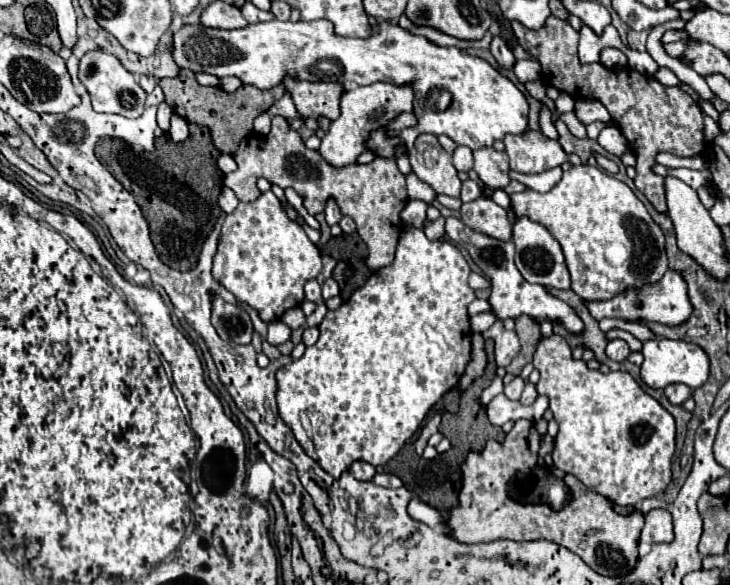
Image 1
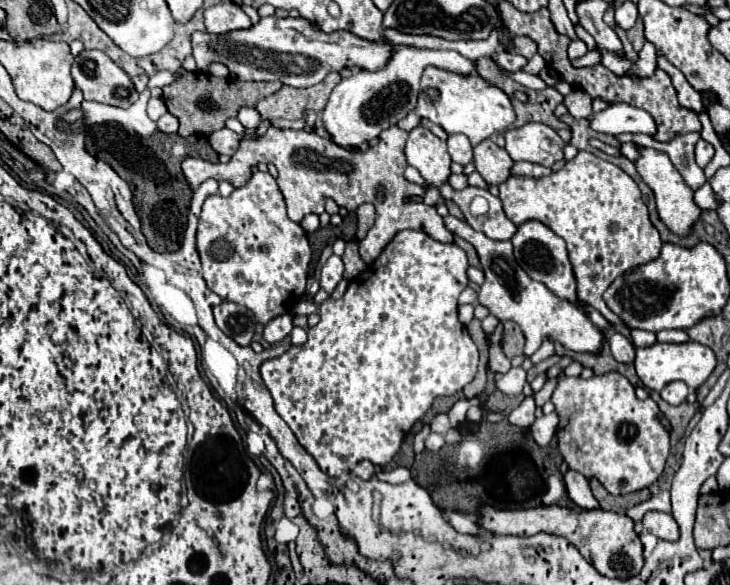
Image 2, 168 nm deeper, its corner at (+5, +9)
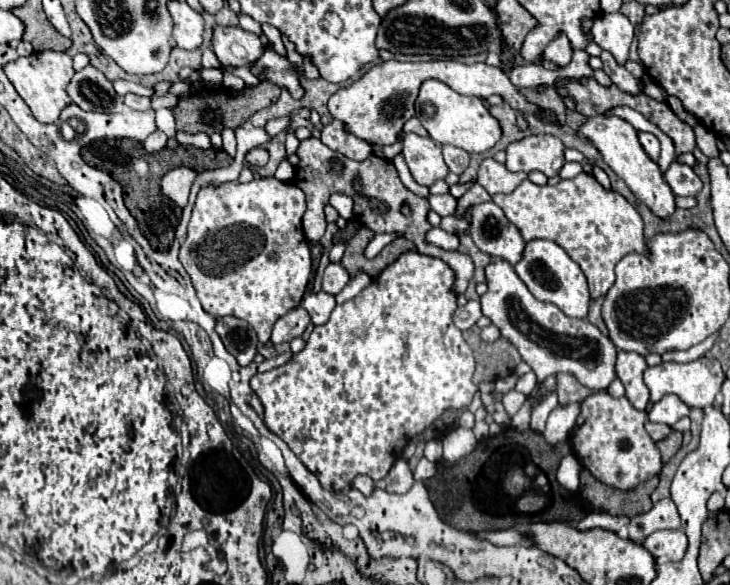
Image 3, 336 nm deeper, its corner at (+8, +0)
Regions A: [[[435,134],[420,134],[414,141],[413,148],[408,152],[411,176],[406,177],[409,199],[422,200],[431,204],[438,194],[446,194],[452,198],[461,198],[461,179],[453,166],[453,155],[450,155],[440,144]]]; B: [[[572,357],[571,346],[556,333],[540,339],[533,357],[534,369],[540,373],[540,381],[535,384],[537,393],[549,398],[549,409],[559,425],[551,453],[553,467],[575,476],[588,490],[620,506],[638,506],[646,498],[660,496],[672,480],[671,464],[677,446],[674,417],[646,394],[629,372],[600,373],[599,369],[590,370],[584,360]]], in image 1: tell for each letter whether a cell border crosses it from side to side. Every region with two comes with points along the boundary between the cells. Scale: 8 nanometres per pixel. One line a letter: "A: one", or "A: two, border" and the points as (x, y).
A: two, border (411, 175), (417, 176), (438, 193)
B: one

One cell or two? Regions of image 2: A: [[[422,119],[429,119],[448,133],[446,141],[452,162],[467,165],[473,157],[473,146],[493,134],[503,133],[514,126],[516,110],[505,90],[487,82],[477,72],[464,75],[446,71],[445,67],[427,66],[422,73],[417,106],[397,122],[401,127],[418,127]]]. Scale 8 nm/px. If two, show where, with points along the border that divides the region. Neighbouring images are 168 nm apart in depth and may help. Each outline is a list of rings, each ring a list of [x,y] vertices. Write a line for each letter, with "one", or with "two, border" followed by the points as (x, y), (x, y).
A: two, border (448, 134), (462, 133), (468, 138), (472, 146)

